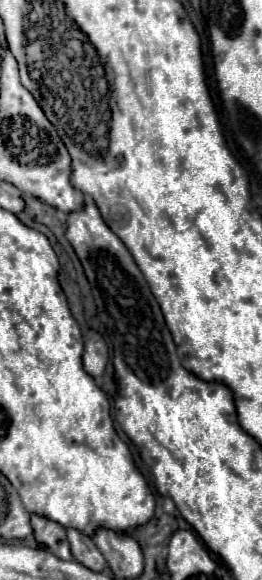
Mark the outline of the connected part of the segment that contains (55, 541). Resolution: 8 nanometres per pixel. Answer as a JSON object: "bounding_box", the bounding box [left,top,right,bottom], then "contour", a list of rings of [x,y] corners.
{"bounding_box":[30,515,72,559],"contour":[[[32,515],[30,517],[30,523],[32,523],[32,529],[34,529],[34,537],[38,543],[50,547],[50,551],[54,555],[58,555],[60,559],[72,559],[70,555],[70,547],[68,543],[64,541],[64,529],[58,525],[58,523],[52,523],[44,517],[38,517],[38,515]]]}

